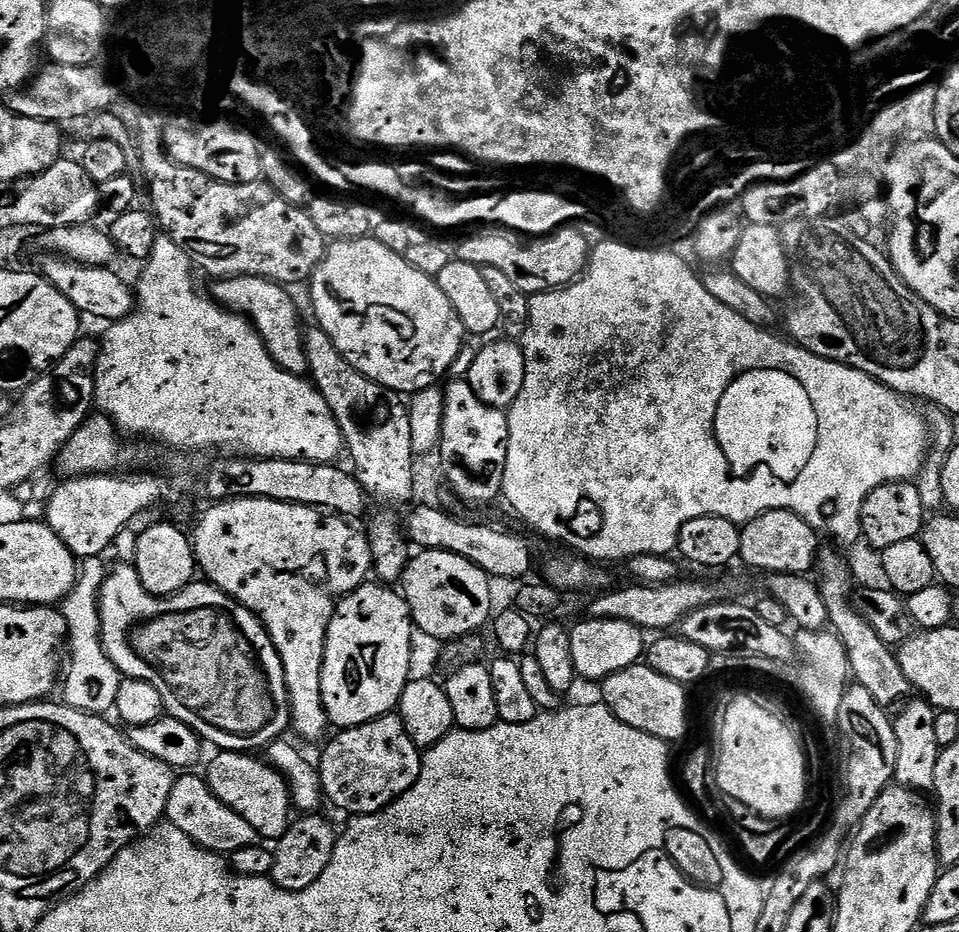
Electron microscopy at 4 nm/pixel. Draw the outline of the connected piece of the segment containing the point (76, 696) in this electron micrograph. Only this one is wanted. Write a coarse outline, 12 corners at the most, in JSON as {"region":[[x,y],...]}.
{"region":[[85,556],[62,601],[72,647],[63,703],[115,709],[121,674],[100,637],[110,568]]}

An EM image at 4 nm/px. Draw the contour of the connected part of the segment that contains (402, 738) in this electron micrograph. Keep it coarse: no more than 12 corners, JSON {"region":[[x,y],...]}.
{"region":[[399,715],[337,731],[320,786],[369,816],[420,777],[421,749]]}

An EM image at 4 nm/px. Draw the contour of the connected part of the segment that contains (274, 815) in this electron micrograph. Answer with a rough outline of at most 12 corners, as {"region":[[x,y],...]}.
{"region":[[223,750],[208,789],[257,837],[282,839],[294,816],[284,775]]}

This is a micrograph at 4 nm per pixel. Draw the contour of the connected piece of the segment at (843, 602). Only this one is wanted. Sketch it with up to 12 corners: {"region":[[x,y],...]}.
{"region":[[836,552],[818,556],[828,623],[851,679],[884,712],[913,699],[893,645],[850,603],[854,583]]}

